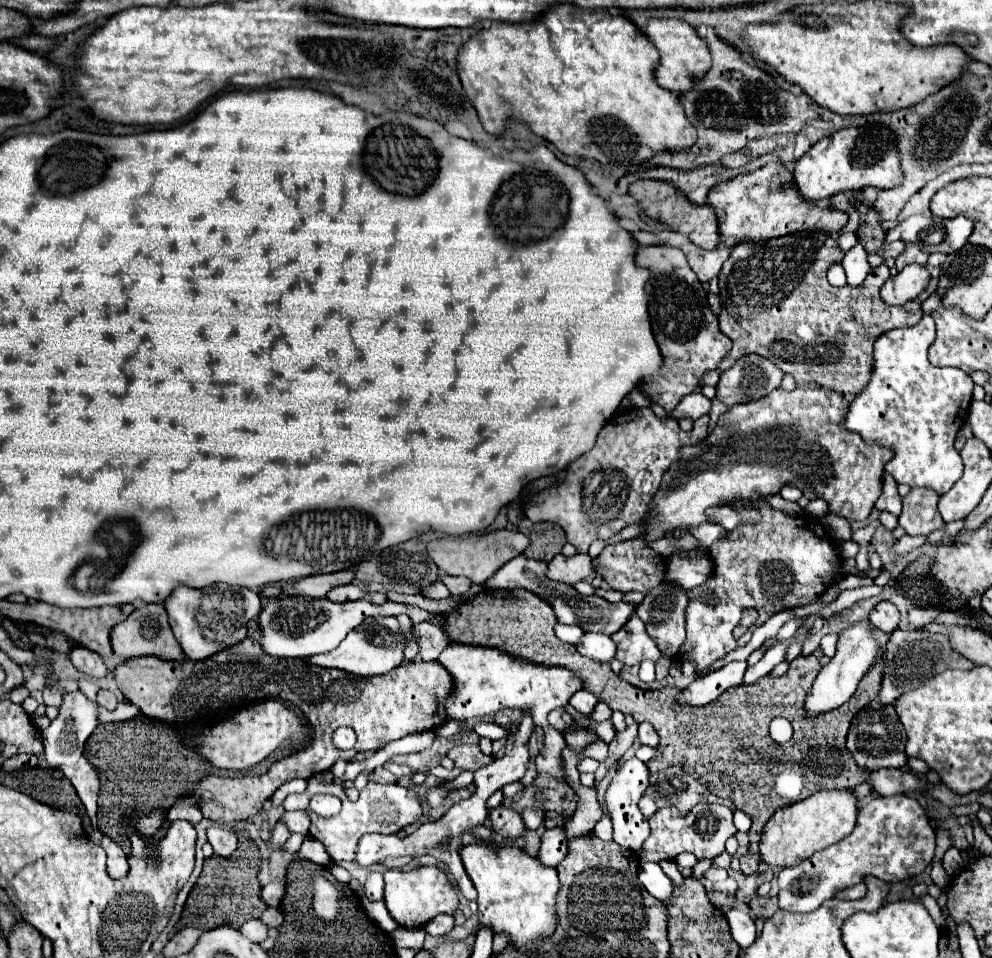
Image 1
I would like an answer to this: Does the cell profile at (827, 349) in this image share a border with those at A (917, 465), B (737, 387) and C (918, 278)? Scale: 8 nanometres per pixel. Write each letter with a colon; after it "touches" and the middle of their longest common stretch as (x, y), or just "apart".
A: touches (873, 351)
B: touches (750, 353)
C: touches (890, 303)

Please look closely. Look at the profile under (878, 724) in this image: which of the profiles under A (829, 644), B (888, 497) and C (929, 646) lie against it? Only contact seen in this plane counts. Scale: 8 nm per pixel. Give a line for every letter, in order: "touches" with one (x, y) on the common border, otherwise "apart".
A: apart
B: apart
C: touches (884, 703)

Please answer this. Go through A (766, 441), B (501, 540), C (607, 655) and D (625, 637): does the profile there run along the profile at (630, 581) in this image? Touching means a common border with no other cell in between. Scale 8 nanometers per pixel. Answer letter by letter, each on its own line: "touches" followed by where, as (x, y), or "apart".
A: touches (644, 541)
B: apart
C: apart
D: apart

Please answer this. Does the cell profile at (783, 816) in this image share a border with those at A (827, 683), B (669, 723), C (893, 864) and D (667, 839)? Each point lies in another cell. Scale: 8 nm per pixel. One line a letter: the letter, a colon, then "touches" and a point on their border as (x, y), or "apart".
A: apart
B: touches (790, 805)
C: touches (828, 845)
D: apart

